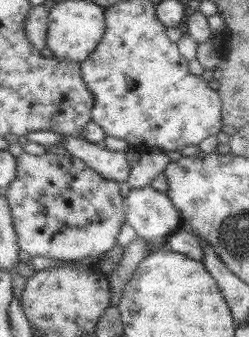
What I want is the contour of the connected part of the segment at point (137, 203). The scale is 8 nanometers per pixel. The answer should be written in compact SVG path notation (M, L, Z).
M147 186L125 191L125 201L126 222L136 236L161 244L173 233L182 230L182 213L167 194Z

